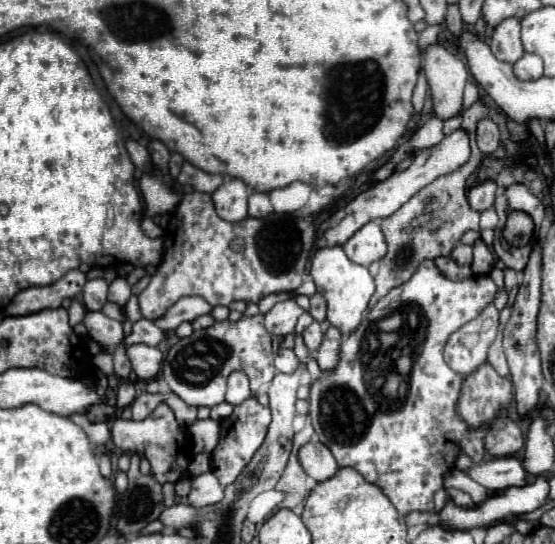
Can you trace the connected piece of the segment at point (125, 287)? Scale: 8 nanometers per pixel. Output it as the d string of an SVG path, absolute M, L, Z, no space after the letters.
M117 277L111 285L109 285L109 301L117 303L117 305L125 305L127 299L131 297L131 287L123 277Z

